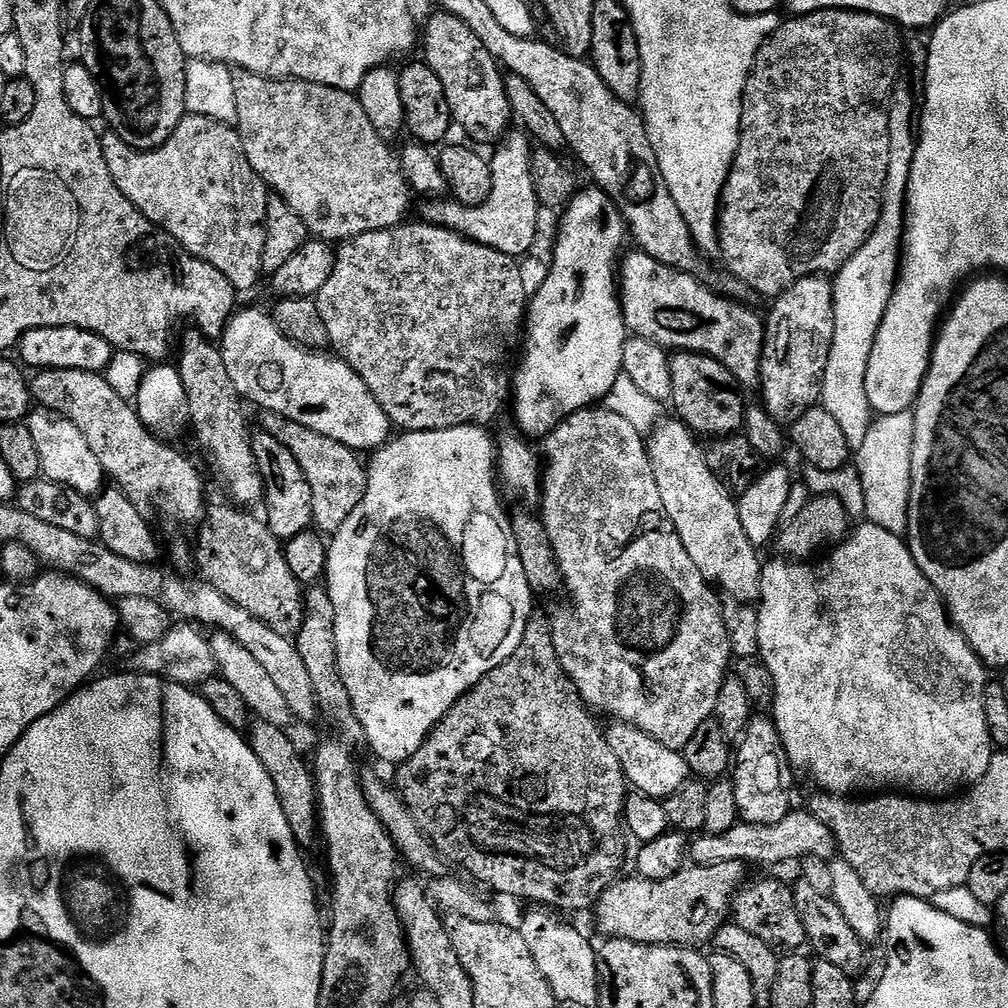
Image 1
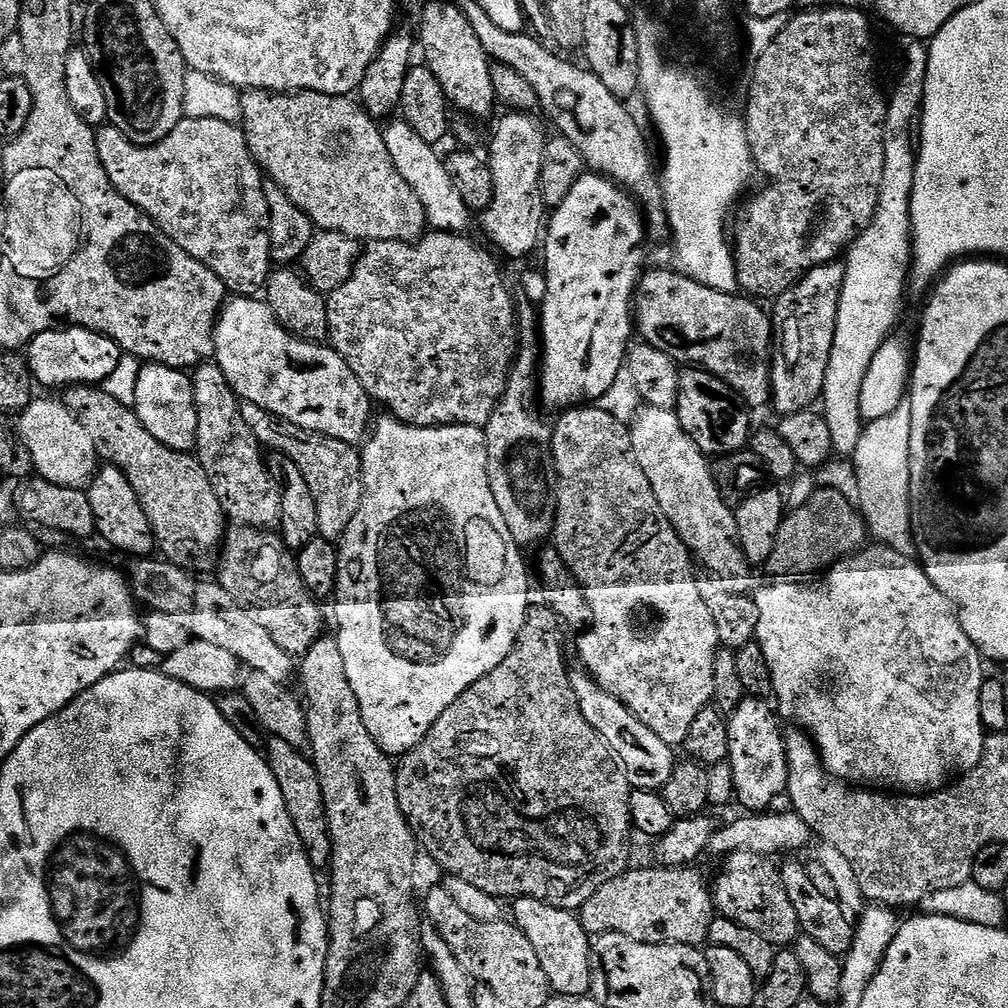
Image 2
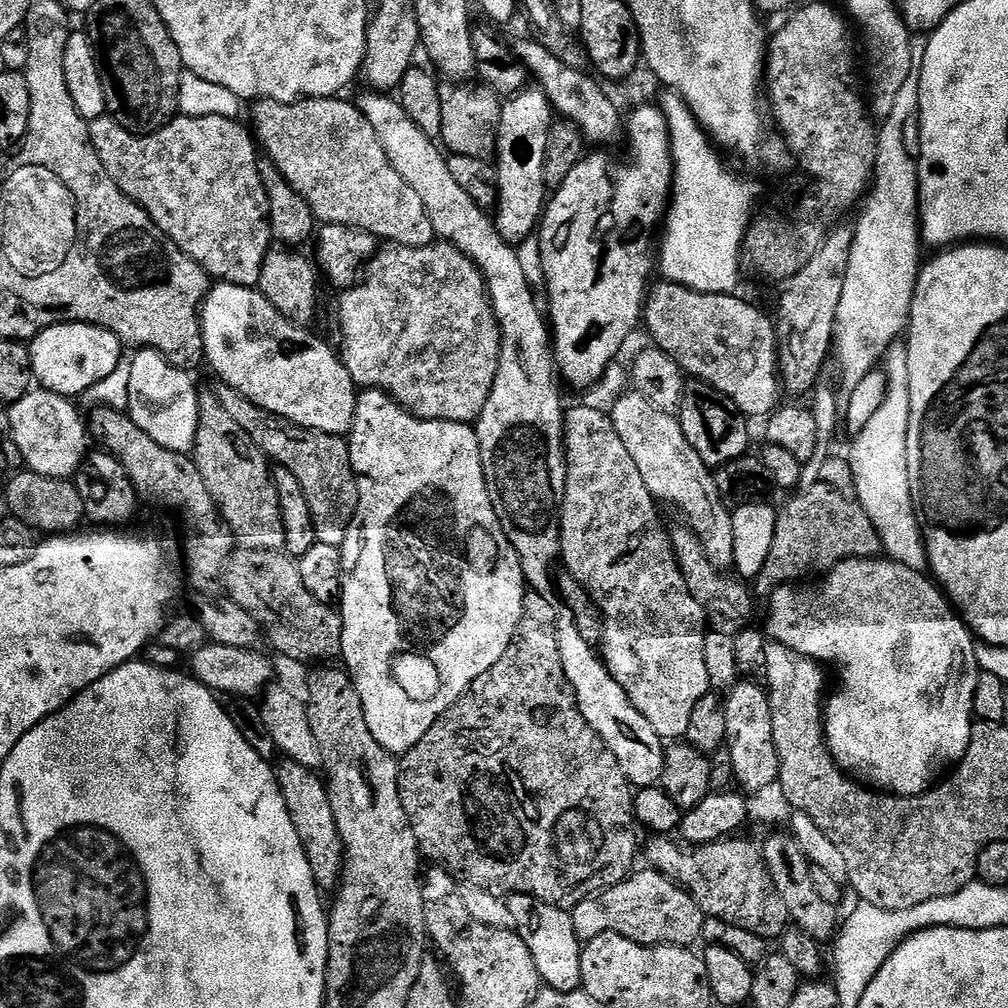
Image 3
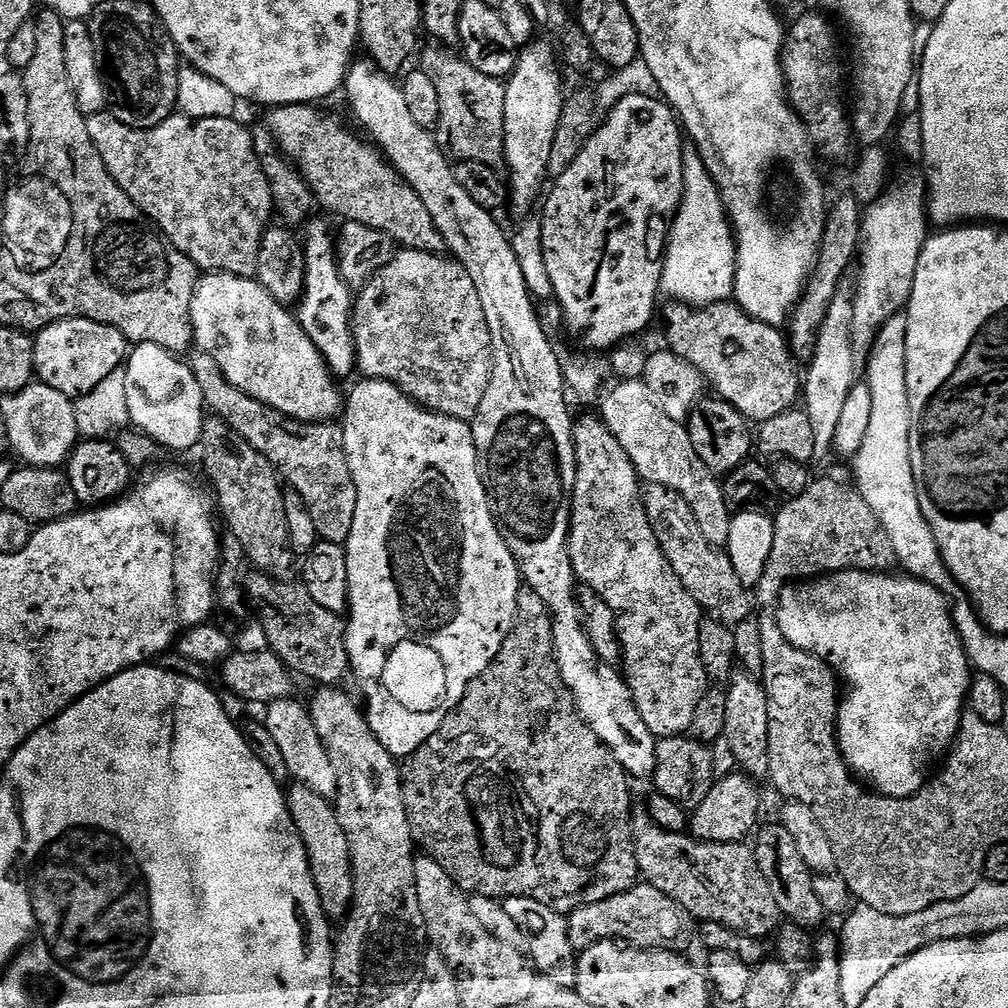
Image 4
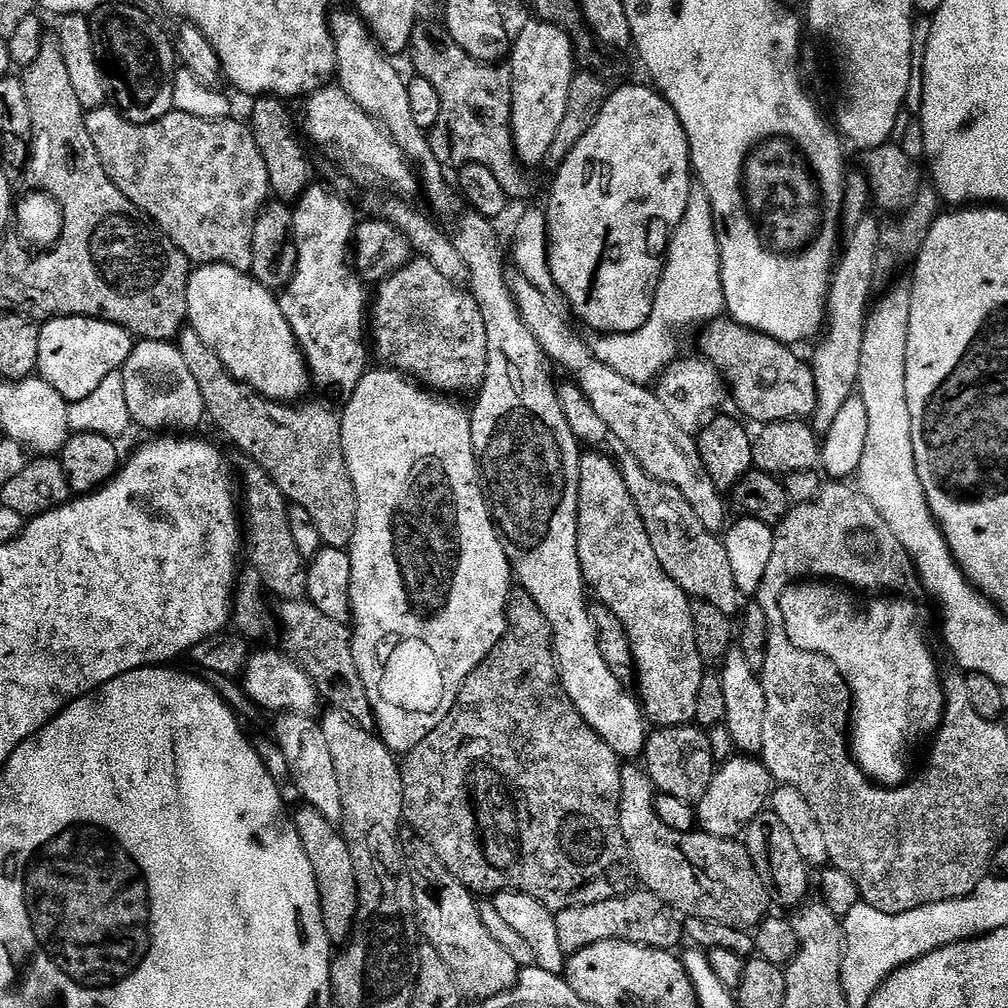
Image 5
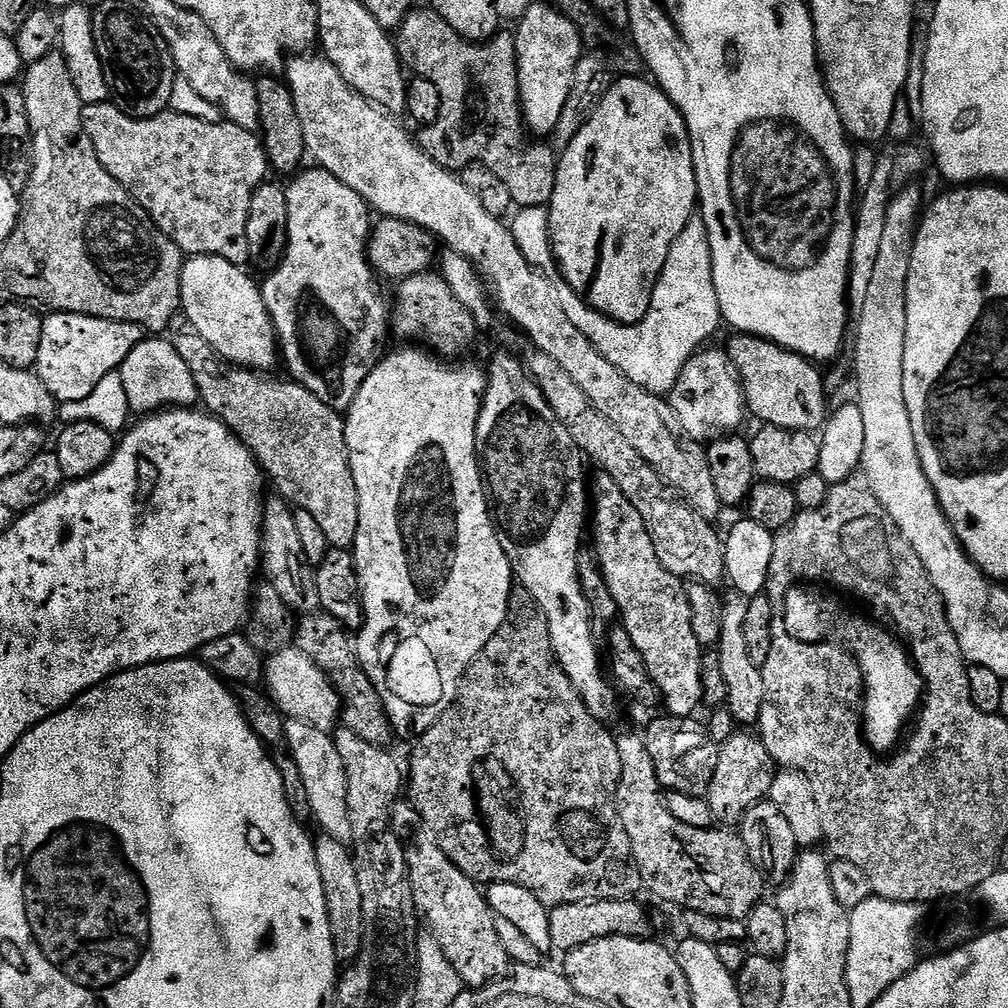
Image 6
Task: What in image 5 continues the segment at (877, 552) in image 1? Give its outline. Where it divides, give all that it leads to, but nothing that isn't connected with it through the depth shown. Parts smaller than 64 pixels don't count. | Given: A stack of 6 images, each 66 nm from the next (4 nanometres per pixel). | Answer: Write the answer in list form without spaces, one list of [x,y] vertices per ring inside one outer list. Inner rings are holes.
[[[788,586],[779,593],[779,619],[784,625],[788,641],[802,650],[810,650],[830,658],[848,679],[852,690],[852,718],[850,747],[856,762],[875,783],[899,786],[909,779],[908,743],[919,736],[935,733],[946,716],[946,695],[940,685],[940,668],[924,633],[924,616],[920,608],[908,598],[872,598],[861,612],[856,612],[848,596],[832,596],[825,604],[808,605],[804,586]]]

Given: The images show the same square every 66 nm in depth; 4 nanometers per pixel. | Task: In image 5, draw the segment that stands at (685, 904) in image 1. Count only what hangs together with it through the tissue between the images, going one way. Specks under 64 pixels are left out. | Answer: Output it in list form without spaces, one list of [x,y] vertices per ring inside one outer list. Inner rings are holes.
[[[633,890],[626,896],[615,896],[606,902],[579,904],[555,913],[558,943],[565,954],[582,950],[603,940],[625,940],[650,948],[676,950],[685,939],[684,920],[675,908],[647,890]]]

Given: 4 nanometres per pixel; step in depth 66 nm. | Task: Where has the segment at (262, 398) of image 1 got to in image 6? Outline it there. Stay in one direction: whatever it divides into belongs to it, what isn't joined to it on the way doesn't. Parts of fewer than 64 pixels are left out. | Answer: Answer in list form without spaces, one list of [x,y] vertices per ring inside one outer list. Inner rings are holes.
[[[194,256],[184,261],[182,270],[182,290],[180,291],[180,302],[182,305],[182,316],[187,323],[224,360],[236,364],[240,368],[249,368],[252,372],[261,374],[271,373],[275,364],[281,363],[280,346],[276,339],[276,328],[272,325],[270,314],[266,310],[264,294],[259,283],[256,284],[244,273],[245,269],[238,264],[226,262],[226,258],[217,256]]]

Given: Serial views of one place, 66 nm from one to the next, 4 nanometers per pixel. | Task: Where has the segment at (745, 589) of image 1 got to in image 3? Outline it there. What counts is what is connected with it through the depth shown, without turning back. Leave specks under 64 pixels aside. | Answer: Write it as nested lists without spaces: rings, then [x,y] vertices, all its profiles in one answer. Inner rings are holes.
[[[629,390],[612,405],[610,409],[612,425],[617,434],[622,438],[626,450],[630,450],[630,458],[634,458],[634,466],[638,466],[638,474],[642,474],[642,482],[659,501],[669,500],[676,508],[684,511],[687,527],[698,534],[698,538],[704,543],[706,554],[710,562],[714,562],[716,568],[721,570],[731,569],[734,565],[734,526],[732,525],[732,512],[729,505],[720,498],[720,492],[716,488],[716,477],[713,469],[702,462],[702,458],[686,442],[686,434],[682,434],[682,426],[679,419],[672,412],[663,412],[654,402],[650,402],[635,390]]]

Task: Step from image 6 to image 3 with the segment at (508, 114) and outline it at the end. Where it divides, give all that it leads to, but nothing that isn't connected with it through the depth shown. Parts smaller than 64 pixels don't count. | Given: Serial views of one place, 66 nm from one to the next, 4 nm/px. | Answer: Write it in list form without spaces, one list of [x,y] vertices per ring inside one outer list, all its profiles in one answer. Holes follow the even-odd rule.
[[[472,82],[441,83],[442,130],[439,139],[451,155],[491,161],[498,152],[502,100],[492,88],[479,87],[475,88]]]

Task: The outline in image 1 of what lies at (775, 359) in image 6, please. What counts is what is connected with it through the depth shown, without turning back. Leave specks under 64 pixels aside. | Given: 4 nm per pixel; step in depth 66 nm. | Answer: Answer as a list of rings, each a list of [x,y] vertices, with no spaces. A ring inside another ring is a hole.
[[[639,250],[625,255],[618,265],[618,295],[620,309],[624,315],[624,327],[631,335],[641,336],[666,350],[676,352],[697,352],[714,358],[734,374],[736,383],[745,389],[755,389],[760,383],[760,359],[764,349],[764,330],[766,327],[762,316],[748,309],[749,305],[737,302],[713,292],[707,283],[696,281],[690,272],[679,272],[677,268],[666,266],[650,254]]]

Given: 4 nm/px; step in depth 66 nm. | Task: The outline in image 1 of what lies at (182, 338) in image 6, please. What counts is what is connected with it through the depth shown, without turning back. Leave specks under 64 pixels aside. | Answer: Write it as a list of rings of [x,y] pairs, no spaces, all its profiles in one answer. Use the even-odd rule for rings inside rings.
[[[264,412],[262,418],[263,431],[278,438],[278,442],[282,442],[282,446],[286,446],[290,454],[294,454],[294,462],[302,466],[302,474],[306,482],[310,482],[310,494],[314,498],[312,523],[315,531],[335,534],[342,522],[346,522],[346,518],[354,514],[358,502],[362,502],[366,494],[368,469],[365,461],[351,448],[342,446],[342,442],[334,442],[334,438],[326,438],[326,434],[318,434],[298,422],[287,420],[284,416]]]

